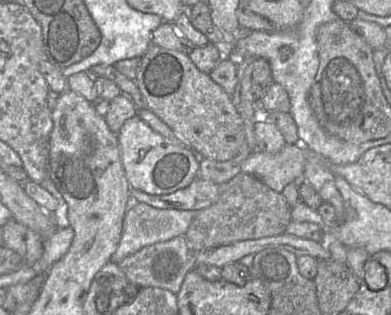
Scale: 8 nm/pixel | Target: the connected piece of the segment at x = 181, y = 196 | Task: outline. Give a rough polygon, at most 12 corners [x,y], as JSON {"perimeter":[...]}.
{"perimeter":[[198,177],[170,194],[130,187],[137,201],[159,209],[200,211],[214,204],[220,185]]}

